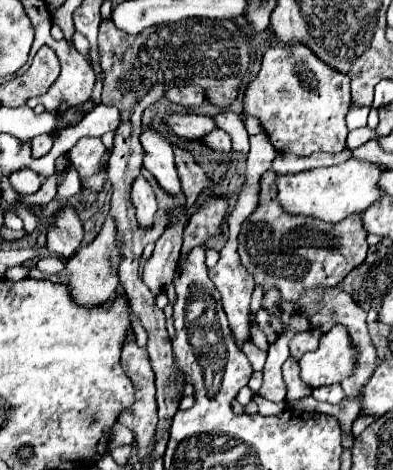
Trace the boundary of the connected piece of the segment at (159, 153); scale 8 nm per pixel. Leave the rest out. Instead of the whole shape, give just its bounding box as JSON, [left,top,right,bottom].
[139,127,181,195]

